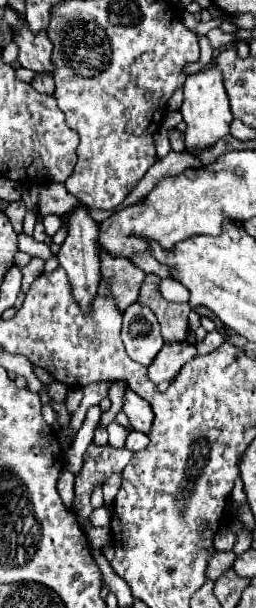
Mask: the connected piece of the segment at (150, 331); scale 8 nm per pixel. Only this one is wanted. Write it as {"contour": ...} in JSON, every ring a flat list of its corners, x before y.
{"contour":[[134,302,122,312,122,316,122,342,128,356,142,366,150,366,154,356,164,346,154,312,148,306]]}

